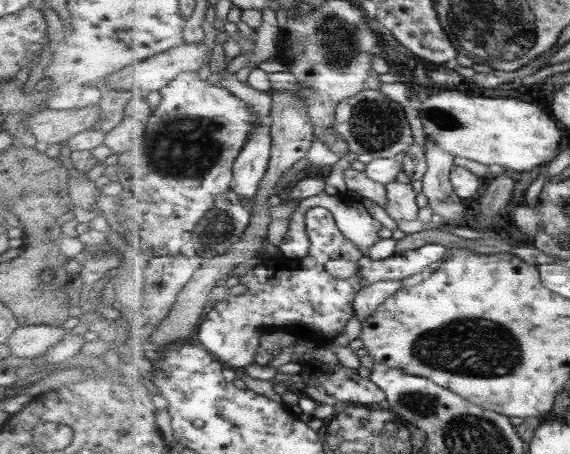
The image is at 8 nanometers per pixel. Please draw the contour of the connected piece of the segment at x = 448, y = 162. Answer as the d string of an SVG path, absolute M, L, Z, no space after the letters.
M426 137L426 157L428 169L422 181L423 193L435 213L444 217L445 222L454 226L464 225L468 206L456 192L452 172L456 167L452 153L448 153L436 140Z

